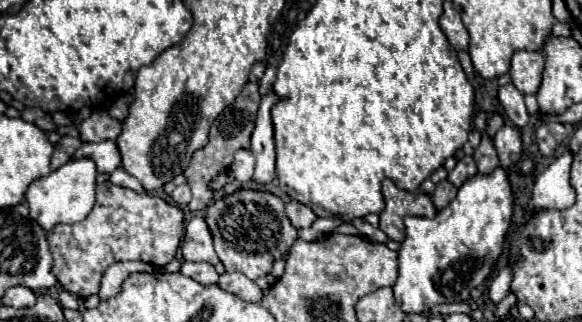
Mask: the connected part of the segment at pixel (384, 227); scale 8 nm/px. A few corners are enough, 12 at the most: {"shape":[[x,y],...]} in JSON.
{"shape":[[382,182],[384,212],[380,230],[396,242],[404,216],[434,218],[428,194],[398,190]]}

